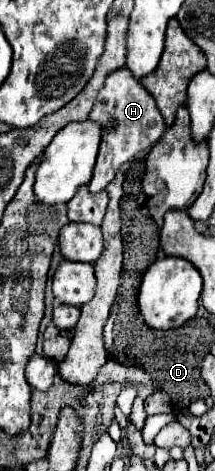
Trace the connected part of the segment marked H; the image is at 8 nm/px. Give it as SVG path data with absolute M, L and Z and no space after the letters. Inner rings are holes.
M126 67L114 71L106 79L106 85L94 103L90 119L100 123L100 127L102 127L100 151L98 151L94 175L90 181L92 193L102 191L114 179L114 175L122 167L122 163L134 159L140 151L150 149L156 141L160 141L160 137L166 131L164 119L154 103L154 97L138 83L138 79Z

